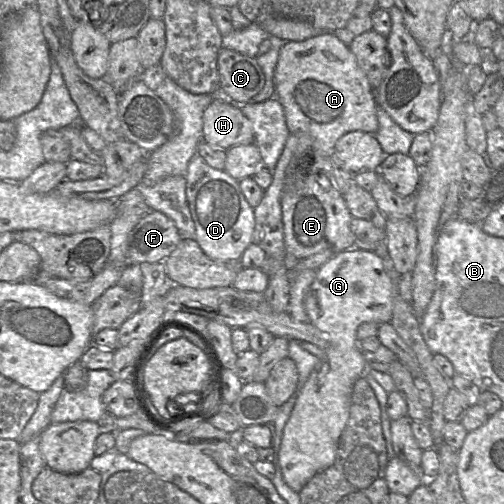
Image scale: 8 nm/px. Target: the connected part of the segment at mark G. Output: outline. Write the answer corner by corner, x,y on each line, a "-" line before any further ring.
353,247
334,254
316,270
316,276
304,297
309,322
328,336
325,354
319,359
297,397
284,427
279,449
279,464
285,483
299,493
318,472
329,468
335,461
338,442
349,418
351,395
355,381
367,371
366,361
356,331
364,322
378,325
390,323
392,318
394,283
387,271
386,261
375,252

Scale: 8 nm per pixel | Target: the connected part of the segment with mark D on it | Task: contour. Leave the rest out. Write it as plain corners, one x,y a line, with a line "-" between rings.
194,154
188,163
186,199
195,226
194,240
211,259
237,262
252,243
255,227
254,208
245,199
239,180
224,170
210,167
203,158

